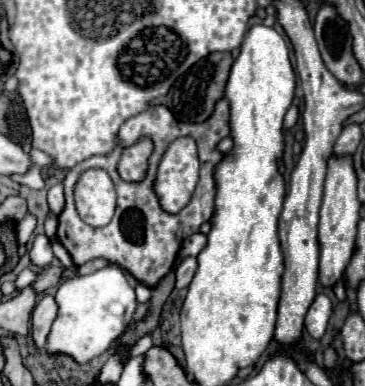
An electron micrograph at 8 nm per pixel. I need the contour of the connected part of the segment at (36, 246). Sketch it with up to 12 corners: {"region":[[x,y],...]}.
{"region":[[36,236],[30,248],[34,266],[46,268],[54,258],[48,236]]}

